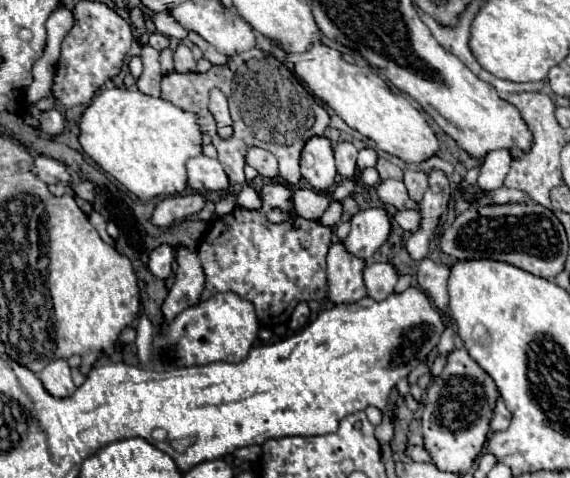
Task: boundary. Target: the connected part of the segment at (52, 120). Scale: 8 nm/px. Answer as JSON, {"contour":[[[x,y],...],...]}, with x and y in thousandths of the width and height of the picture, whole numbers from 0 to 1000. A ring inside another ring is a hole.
{"contour":[[[100,230],[75,234],[68,259],[72,259],[72,272],[75,272],[79,280],[86,280],[86,285],[100,285],[100,280],[107,280],[107,276],[114,272],[114,247],[111,247],[111,238],[100,234]]]}

